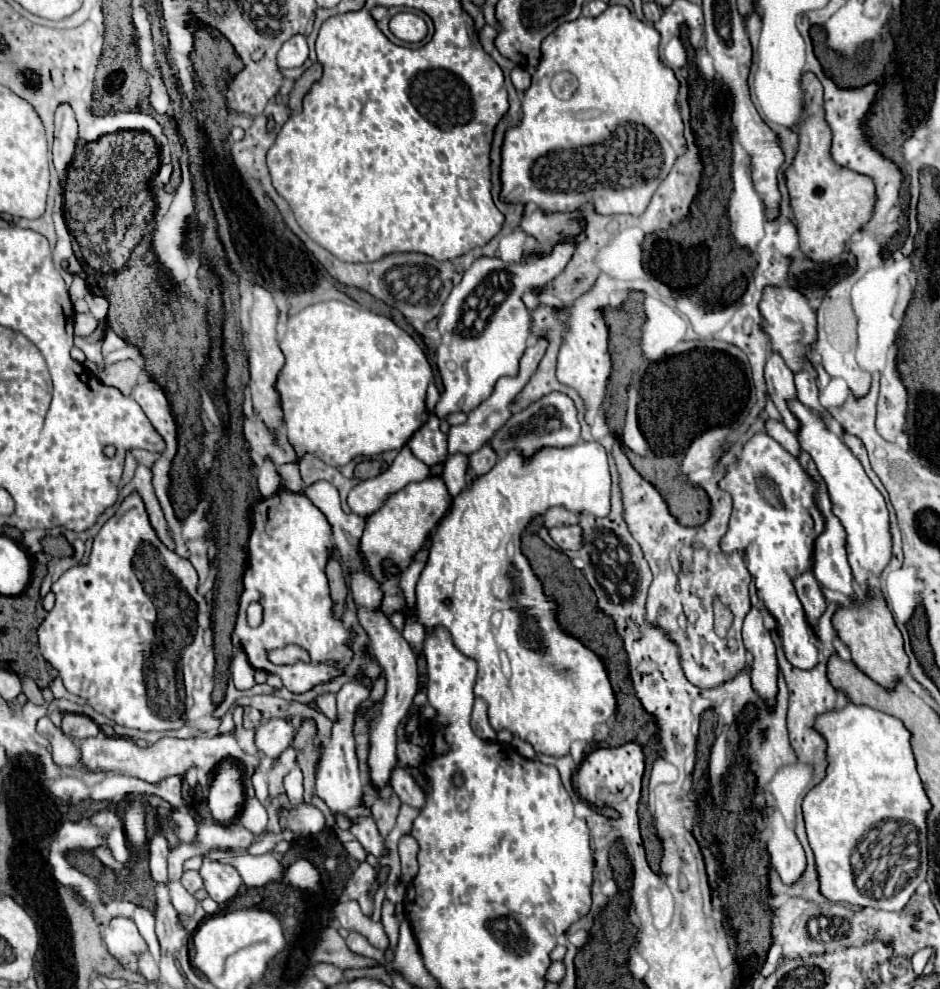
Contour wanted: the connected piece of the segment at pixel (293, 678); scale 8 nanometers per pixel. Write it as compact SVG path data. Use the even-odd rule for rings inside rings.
M278 490L272 498L268 500L260 500L254 506L252 512L252 532L250 532L250 540L248 540L248 554L250 554L250 568L244 574L244 592L240 596L240 610L238 610L238 618L236 618L236 636L240 638L240 644L248 656L248 662L252 664L252 668L270 672L270 674L278 674L284 682L284 686L290 692L304 692L310 690L314 684L326 682L332 676L336 676L344 664L350 662L352 652L346 646L348 640L348 630L342 624L342 620L334 620L330 614L332 608L332 600L330 600L330 592L328 592L328 580L326 580L326 564L330 553L336 551L336 547L332 544L332 529L327 522L324 514L304 496L304 494L294 494L288 490ZM250 602L260 602L264 608L264 620L258 628L250 628L246 624L246 608ZM288 644L296 644L300 648L304 648L310 654L310 662L312 664L304 664L304 662L296 662L296 664L284 664L284 666L276 666L268 660L268 652L274 648L284 648ZM326 662L338 662L338 666L326 664Z

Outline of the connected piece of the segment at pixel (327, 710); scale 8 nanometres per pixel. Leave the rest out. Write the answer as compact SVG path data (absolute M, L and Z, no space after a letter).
M320 694L320 696L315 699L320 710L334 722L336 720L336 694Z

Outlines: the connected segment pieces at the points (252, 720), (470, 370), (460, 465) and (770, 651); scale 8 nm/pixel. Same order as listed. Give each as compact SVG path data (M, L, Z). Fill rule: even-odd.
M246 706L244 708L244 730L254 730L260 722L262 722L262 712L252 706Z
M580 218L578 226L578 234L570 236L566 242L554 244L548 254L532 252L514 264L506 264L498 256L482 256L466 270L438 318L444 344L438 348L436 364L444 382L444 394L432 410L436 418L444 420L448 414L474 410L474 406L480 406L492 394L498 378L516 376L518 360L530 336L530 310L524 306L522 294L546 286L566 268L578 242L586 238L586 220Z
M452 454L448 456L446 464L444 464L444 482L448 486L448 492L454 496L458 496L462 492L462 488L468 484L468 472L470 464L468 464L468 456L466 454Z
M750 608L744 618L742 638L746 650L752 654L752 686L762 698L768 700L768 704L774 704L778 662L772 636L768 630L762 628L766 612L766 608Z

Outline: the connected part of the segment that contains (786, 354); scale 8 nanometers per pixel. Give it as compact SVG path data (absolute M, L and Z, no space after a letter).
M766 286L760 300L760 316L762 316L762 332L768 336L772 350L778 350L786 366L796 374L806 368L806 348L810 348L816 340L816 310L810 306L808 298L802 298L798 290L792 286Z

